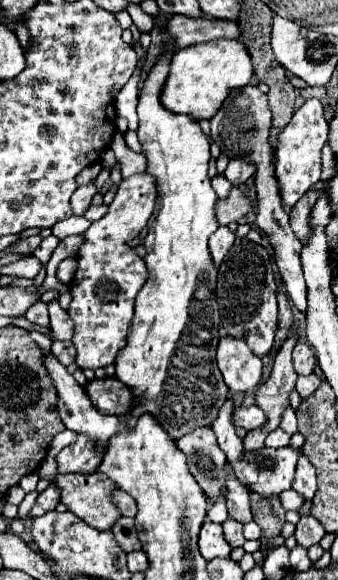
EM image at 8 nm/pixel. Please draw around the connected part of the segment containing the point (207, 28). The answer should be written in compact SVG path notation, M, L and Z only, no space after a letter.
M171 17L169 33L177 41L179 47L189 47L213 39L237 39L239 27L235 21L211 21L201 17L199 21L191 21L191 17Z

